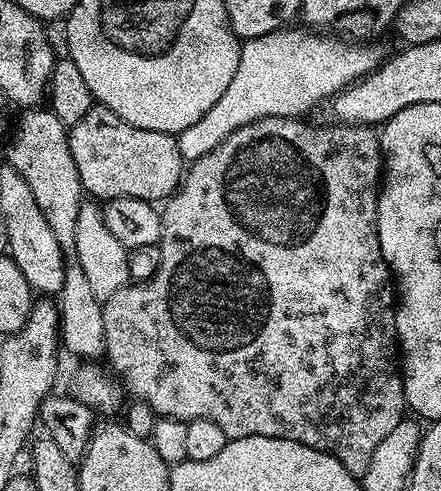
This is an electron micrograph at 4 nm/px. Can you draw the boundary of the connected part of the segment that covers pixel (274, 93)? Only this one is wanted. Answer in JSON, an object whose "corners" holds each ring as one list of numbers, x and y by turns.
{"corners":[[287,25,281,31,264,33,264,37,252,37,242,43,240,65,236,65,236,74,220,101,196,125,178,132,176,138,183,160,193,161,212,153,220,141,257,119,301,116,301,111,308,110,313,103,337,95,379,66,374,45,305,30,297,31,294,25]]}

